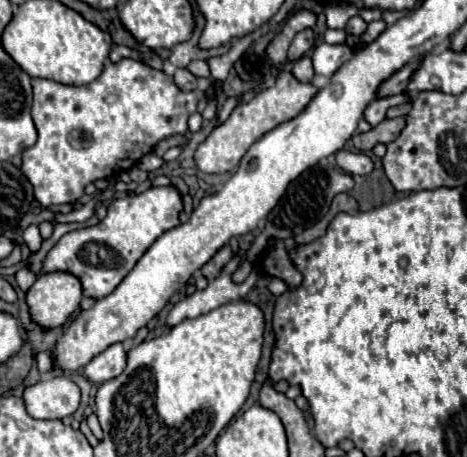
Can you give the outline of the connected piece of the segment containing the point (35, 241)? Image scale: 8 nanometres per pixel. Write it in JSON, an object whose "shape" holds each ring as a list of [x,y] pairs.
{"shape":[[[37,224],[27,226],[27,228],[23,230],[23,238],[25,238],[25,244],[29,246],[31,252],[37,252],[37,250],[41,248],[43,238],[41,238],[41,234],[39,234],[39,226],[37,226]]]}

